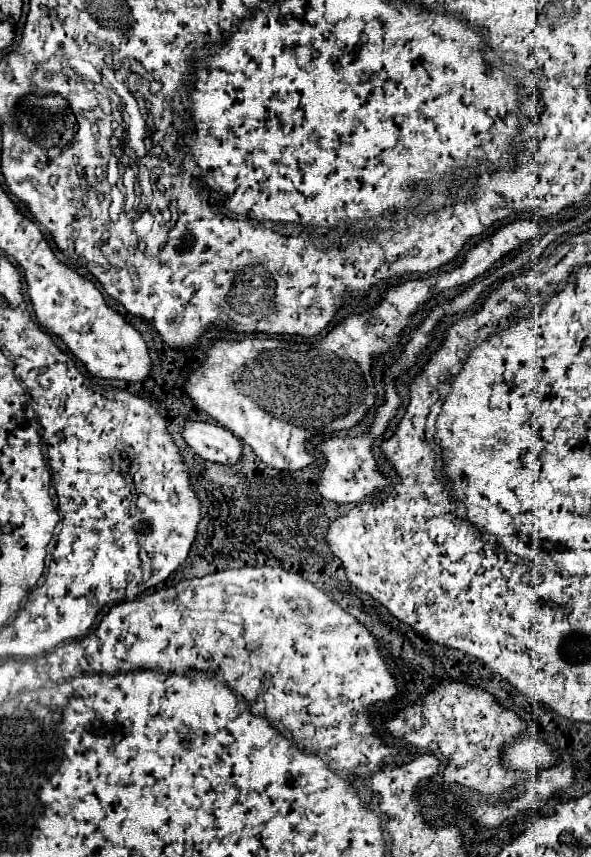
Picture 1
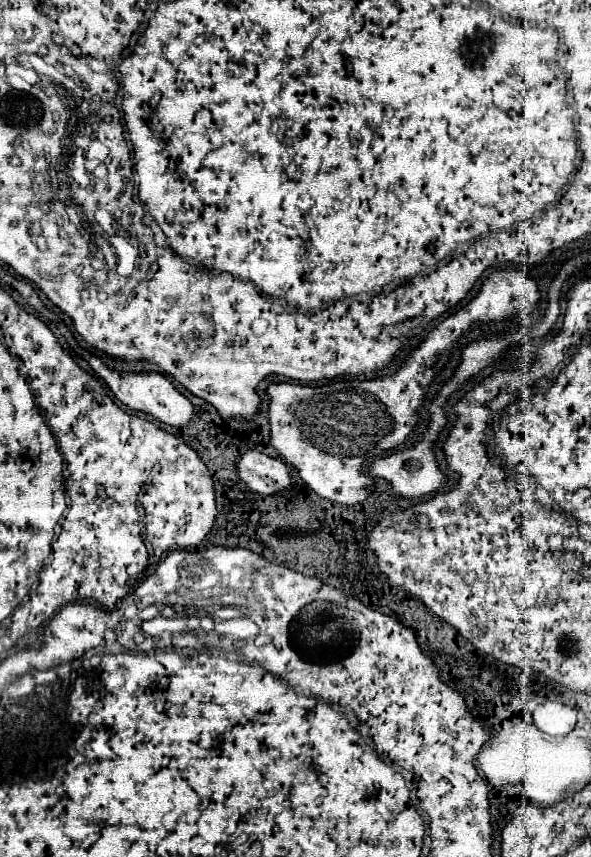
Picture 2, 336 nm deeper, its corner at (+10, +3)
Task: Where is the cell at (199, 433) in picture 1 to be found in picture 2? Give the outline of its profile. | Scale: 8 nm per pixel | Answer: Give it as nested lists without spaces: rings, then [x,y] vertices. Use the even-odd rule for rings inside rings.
[[[247,451],[237,463],[237,475],[251,491],[259,495],[275,495],[291,487],[291,475],[283,461],[259,451]]]

